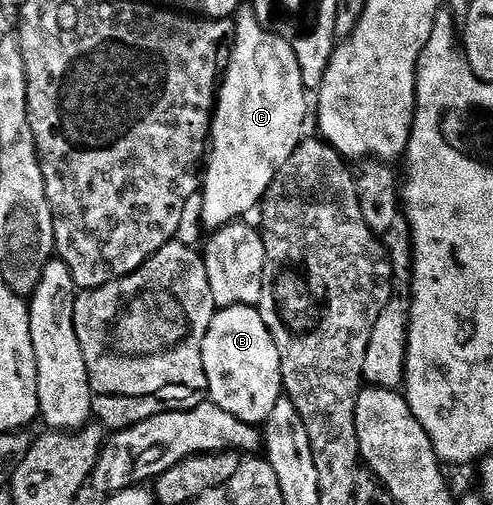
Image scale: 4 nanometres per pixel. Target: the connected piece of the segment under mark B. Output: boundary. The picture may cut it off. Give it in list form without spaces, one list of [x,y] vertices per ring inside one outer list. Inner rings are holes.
[[[257,307],[218,310],[203,341],[203,365],[209,382],[209,399],[219,409],[227,409],[231,417],[239,417],[244,423],[268,423],[275,405],[283,397],[281,354]]]

